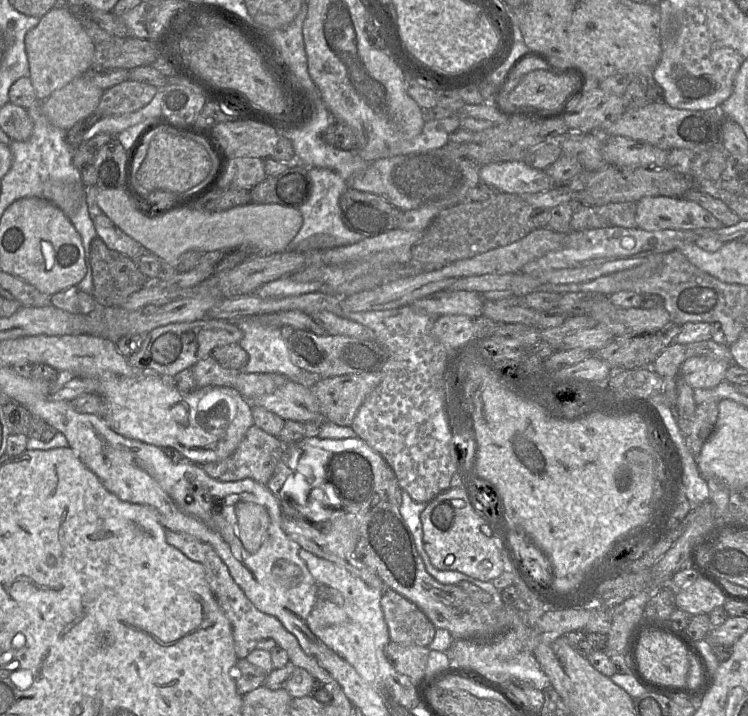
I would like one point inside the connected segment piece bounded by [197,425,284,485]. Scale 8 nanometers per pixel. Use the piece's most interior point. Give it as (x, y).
(257, 455)

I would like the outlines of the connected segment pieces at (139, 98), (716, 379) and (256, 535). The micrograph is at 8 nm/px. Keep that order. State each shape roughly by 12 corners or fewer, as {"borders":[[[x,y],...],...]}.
{"borders":[[[128,79],[104,90],[101,118],[149,104],[155,86]],[[709,356],[688,358],[679,376],[692,389],[725,380],[730,364]],[[258,504],[235,507],[238,535],[249,553],[260,548],[270,519]]]}

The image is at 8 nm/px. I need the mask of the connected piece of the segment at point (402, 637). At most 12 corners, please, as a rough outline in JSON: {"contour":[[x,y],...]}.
{"contour":[[390,588],[380,603],[390,641],[430,645],[436,627]]}

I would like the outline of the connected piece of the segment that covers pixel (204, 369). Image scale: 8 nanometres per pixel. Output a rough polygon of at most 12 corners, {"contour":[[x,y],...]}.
{"contour":[[210,355],[191,367],[195,388],[234,387],[241,370]]}

